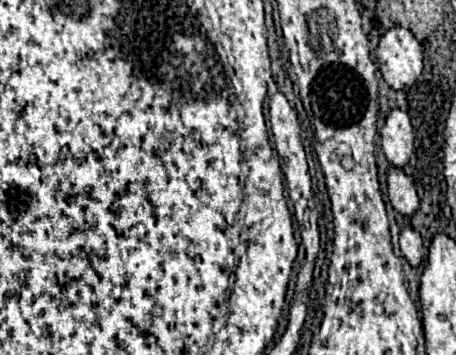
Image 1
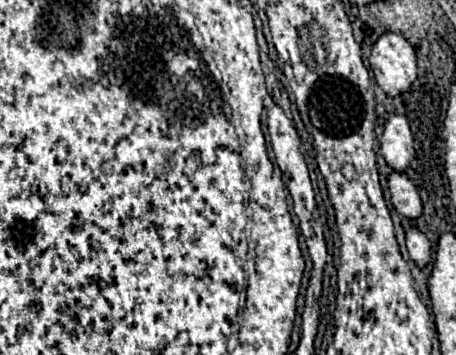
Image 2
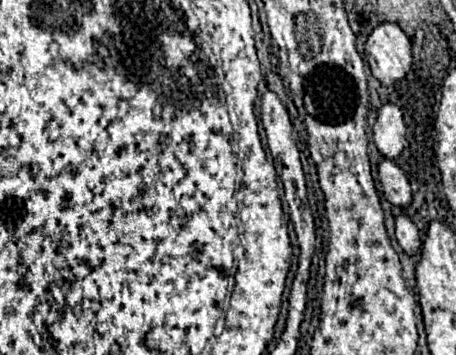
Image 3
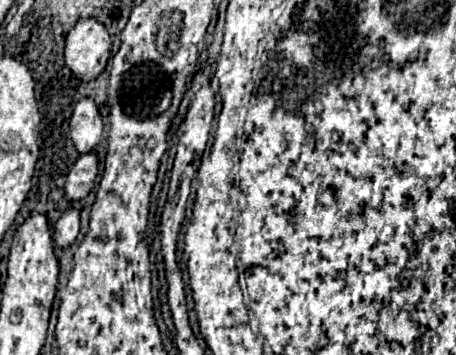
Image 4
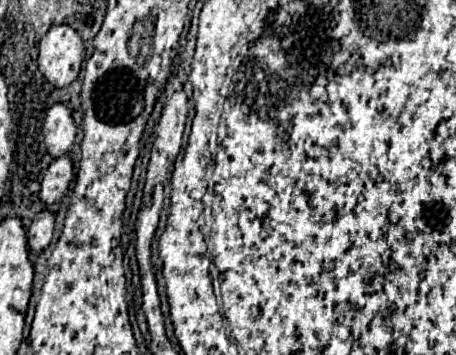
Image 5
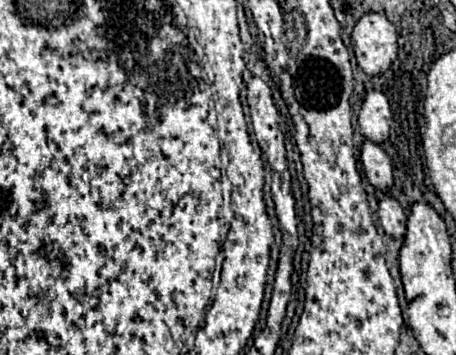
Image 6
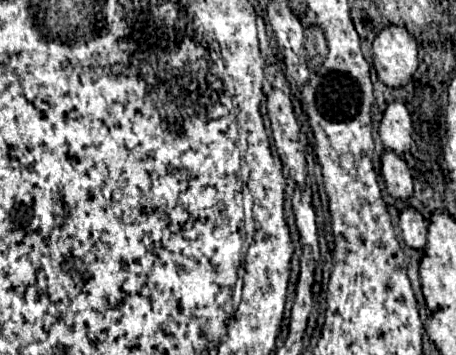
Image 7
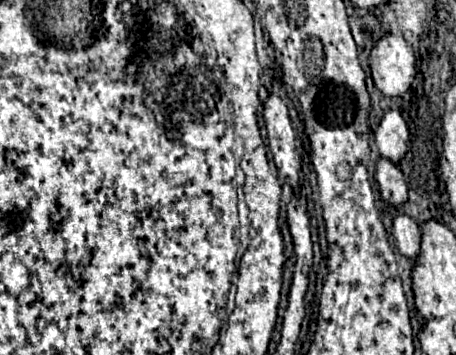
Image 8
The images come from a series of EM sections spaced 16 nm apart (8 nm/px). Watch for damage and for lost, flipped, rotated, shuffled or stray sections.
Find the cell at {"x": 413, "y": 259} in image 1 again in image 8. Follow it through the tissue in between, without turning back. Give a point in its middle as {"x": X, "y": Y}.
{"x": 406, "y": 231}

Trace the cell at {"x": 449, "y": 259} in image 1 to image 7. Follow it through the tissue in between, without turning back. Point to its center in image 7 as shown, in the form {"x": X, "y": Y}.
{"x": 446, "y": 272}

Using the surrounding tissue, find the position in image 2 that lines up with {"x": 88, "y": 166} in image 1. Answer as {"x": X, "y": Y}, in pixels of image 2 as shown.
{"x": 91, "y": 195}

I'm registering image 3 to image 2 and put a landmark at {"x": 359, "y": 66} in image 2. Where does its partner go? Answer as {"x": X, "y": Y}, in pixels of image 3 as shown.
{"x": 354, "y": 55}

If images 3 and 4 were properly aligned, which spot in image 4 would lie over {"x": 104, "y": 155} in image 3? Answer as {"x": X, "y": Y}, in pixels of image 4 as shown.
{"x": 371, "y": 154}

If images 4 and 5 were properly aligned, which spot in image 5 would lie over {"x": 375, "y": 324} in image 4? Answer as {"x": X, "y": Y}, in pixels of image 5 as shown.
{"x": 349, "y": 329}

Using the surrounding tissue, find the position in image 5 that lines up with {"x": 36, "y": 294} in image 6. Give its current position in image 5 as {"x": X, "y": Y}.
{"x": 397, "y": 309}

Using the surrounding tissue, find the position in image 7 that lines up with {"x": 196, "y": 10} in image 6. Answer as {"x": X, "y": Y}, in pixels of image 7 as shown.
{"x": 216, "y": 24}

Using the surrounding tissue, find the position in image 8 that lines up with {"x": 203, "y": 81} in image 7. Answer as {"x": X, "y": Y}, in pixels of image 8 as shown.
{"x": 200, "y": 87}

